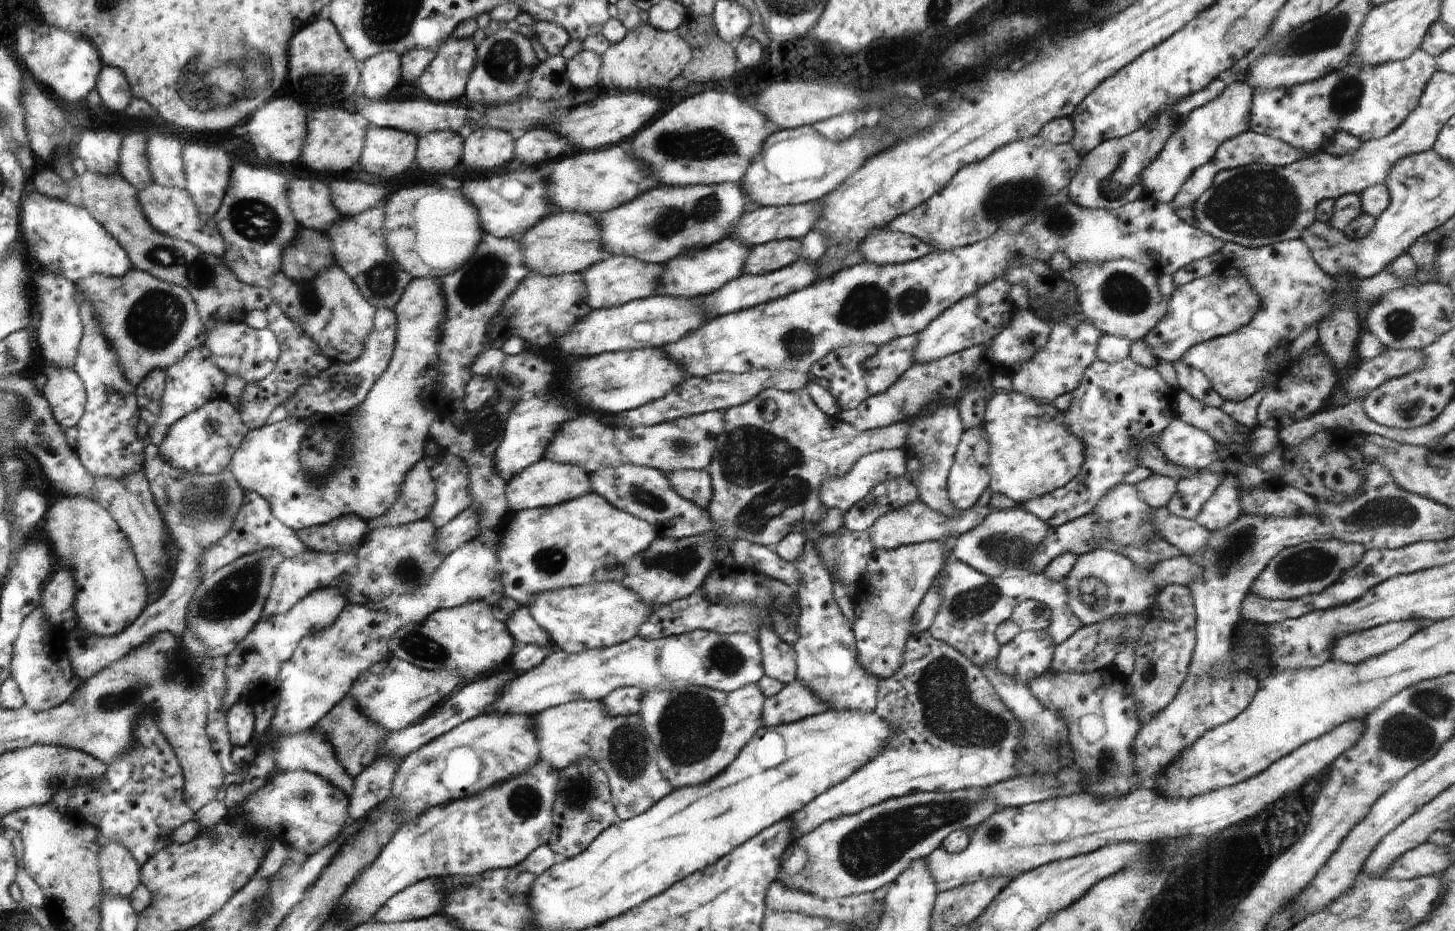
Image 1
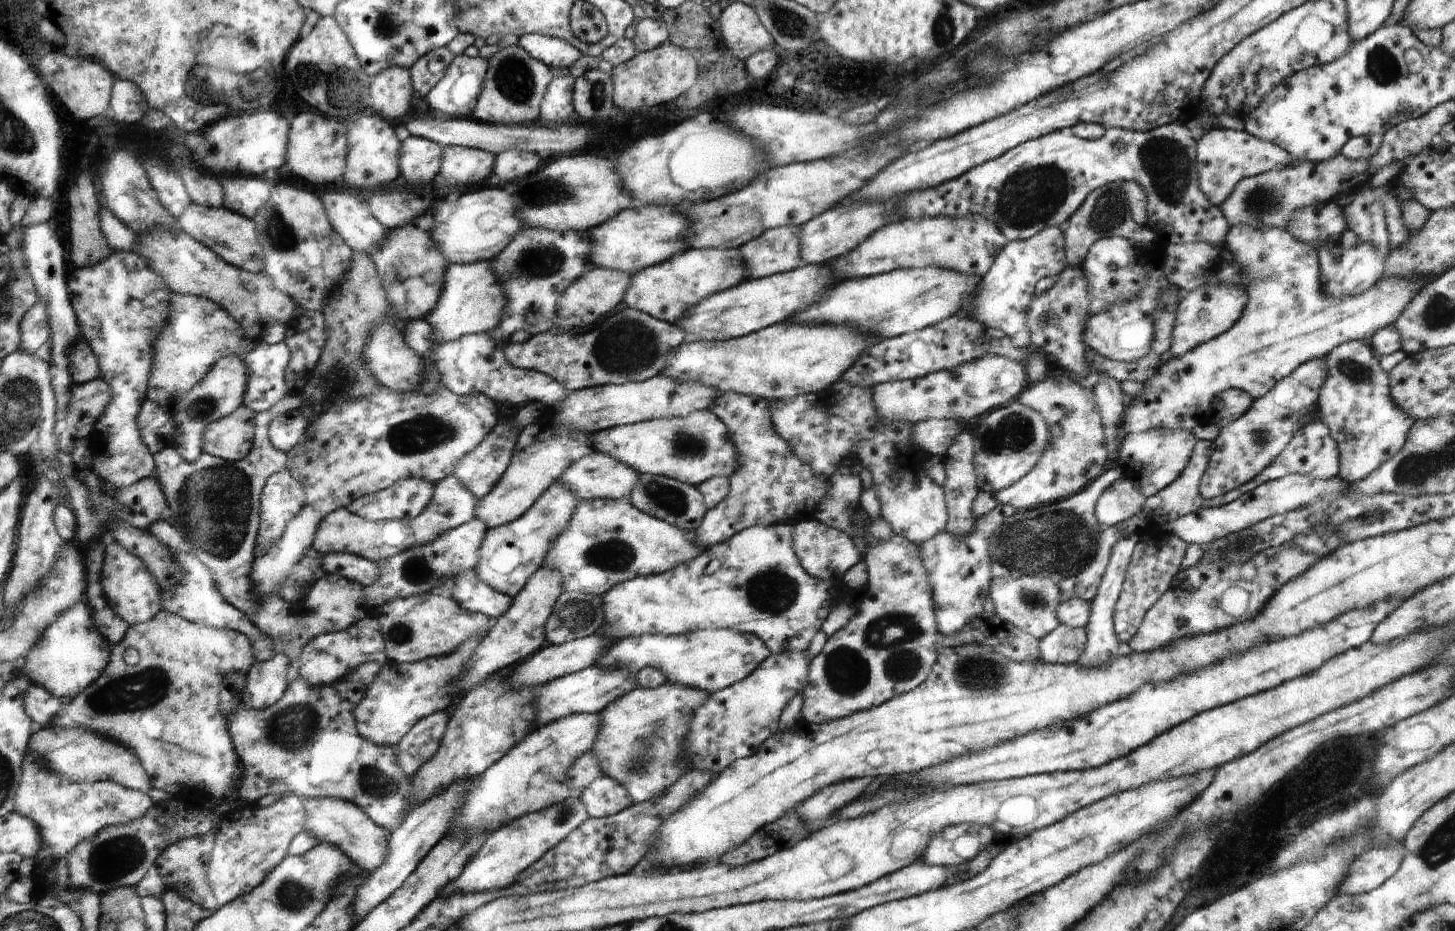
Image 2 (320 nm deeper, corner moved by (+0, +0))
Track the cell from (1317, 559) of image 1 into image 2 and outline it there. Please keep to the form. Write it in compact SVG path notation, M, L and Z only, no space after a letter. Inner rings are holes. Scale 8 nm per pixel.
M1288 544L1283 546L1270 547L1258 552L1254 558L1248 560L1246 564L1228 564L1226 560L1202 560L1188 570L1179 571L1172 580L1170 588L1156 600L1155 604L1140 622L1140 627L1136 635L1127 643L1130 649L1136 654L1142 652L1152 652L1156 648L1164 648L1180 638L1186 636L1200 636L1200 634L1210 634L1224 627L1234 624L1242 624L1246 620L1252 620L1256 614L1260 614L1264 610L1264 606L1268 604L1268 600L1288 584L1290 580L1298 578L1300 574L1308 572L1308 568L1312 568L1318 560L1322 560L1324 556L1316 556L1312 552L1300 552L1296 548L1290 548Z

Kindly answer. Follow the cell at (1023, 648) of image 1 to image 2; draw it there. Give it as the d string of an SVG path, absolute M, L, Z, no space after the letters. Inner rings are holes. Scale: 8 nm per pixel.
M1064 624L1056 626L1050 634L1038 640L1040 661L1050 664L1070 664L1082 656L1086 646L1084 627L1069 628Z

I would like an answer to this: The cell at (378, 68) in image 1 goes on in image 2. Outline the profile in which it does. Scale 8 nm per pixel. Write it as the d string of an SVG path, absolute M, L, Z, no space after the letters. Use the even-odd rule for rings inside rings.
M390 66L374 76L370 88L370 107L388 120L400 120L410 110L410 72L408 68Z

